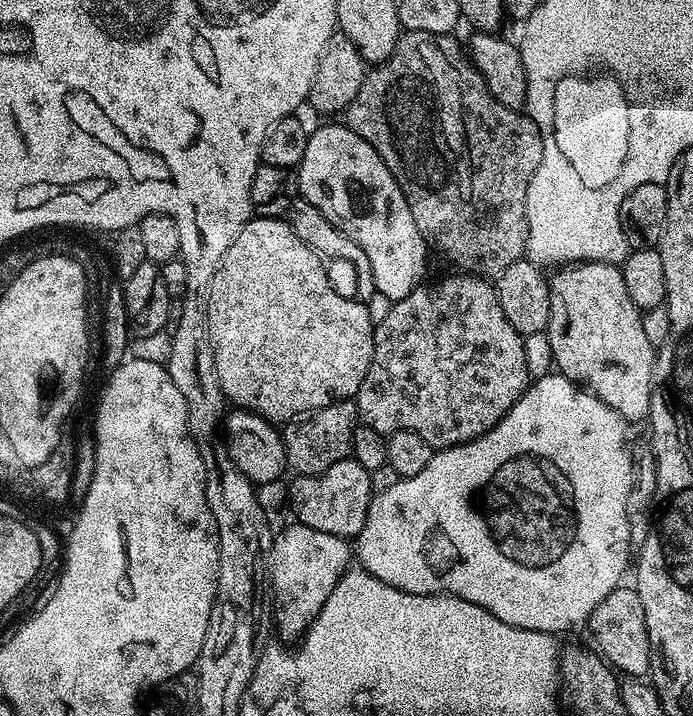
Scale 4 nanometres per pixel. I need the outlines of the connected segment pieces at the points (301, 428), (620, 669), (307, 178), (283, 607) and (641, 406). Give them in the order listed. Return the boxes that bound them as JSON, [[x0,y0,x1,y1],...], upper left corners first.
[[282,399,358,476],[586,586,652,678],[298,122,430,302],[270,522,353,641],[546,260,657,421]]

